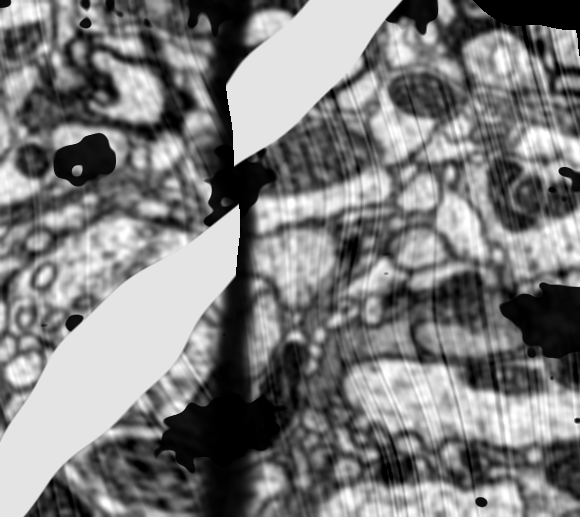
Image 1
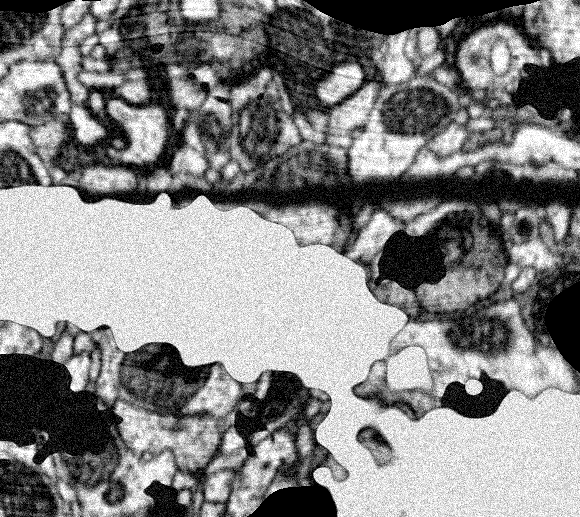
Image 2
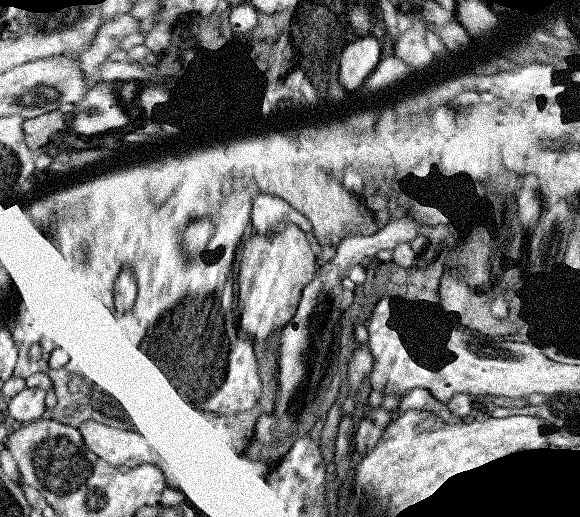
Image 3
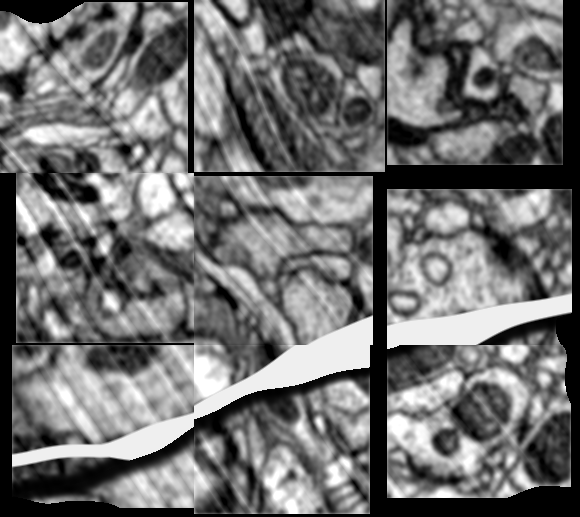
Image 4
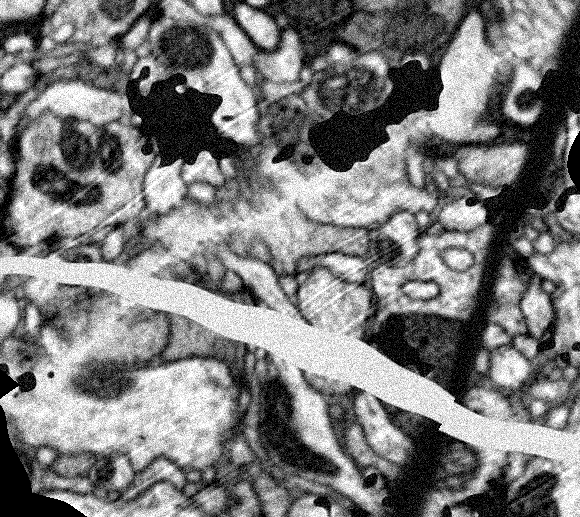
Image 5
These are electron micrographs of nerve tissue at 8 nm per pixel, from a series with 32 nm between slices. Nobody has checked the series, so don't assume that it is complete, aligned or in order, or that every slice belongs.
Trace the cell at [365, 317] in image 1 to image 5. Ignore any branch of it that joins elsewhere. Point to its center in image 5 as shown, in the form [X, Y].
[216, 270]

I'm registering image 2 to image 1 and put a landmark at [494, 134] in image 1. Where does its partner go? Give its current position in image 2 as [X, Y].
[487, 142]

